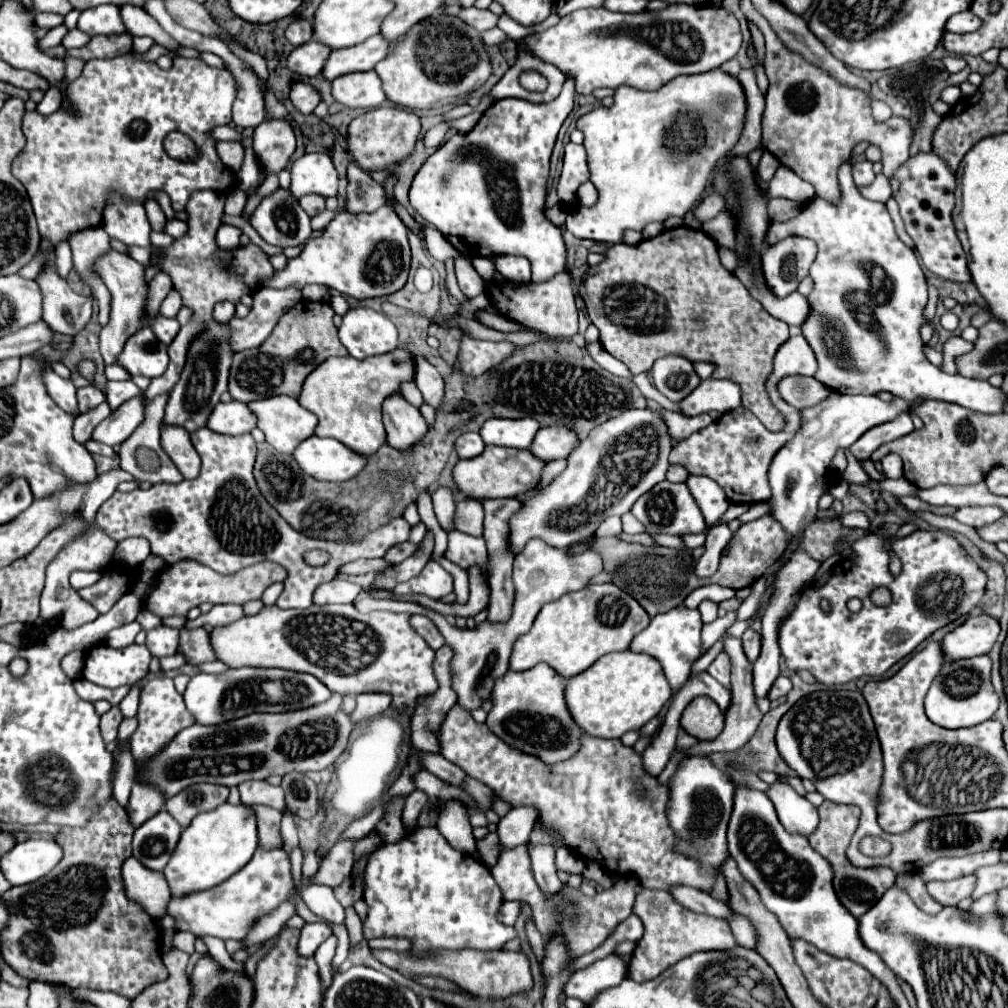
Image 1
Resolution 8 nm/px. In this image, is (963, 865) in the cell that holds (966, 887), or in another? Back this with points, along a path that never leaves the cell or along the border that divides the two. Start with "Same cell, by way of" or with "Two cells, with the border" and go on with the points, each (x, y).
Two cells, with the border (926, 884), (930, 881), (949, 881), (959, 879), (960, 877), (966, 875), (973, 874)

